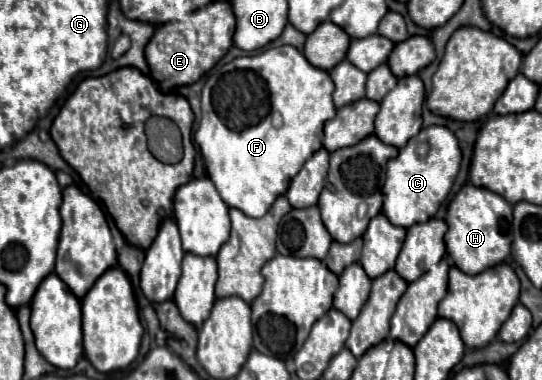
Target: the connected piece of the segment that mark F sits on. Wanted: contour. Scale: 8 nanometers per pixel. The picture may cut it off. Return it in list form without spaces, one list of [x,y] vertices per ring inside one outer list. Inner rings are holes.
[[[293,46],[239,56],[209,72],[201,92],[203,116],[195,132],[195,142],[201,148],[207,174],[227,206],[239,208],[251,218],[265,216],[275,198],[287,192],[291,178],[301,170],[305,160],[321,148],[323,124],[337,114],[331,96],[331,76],[321,68],[313,68]]]

